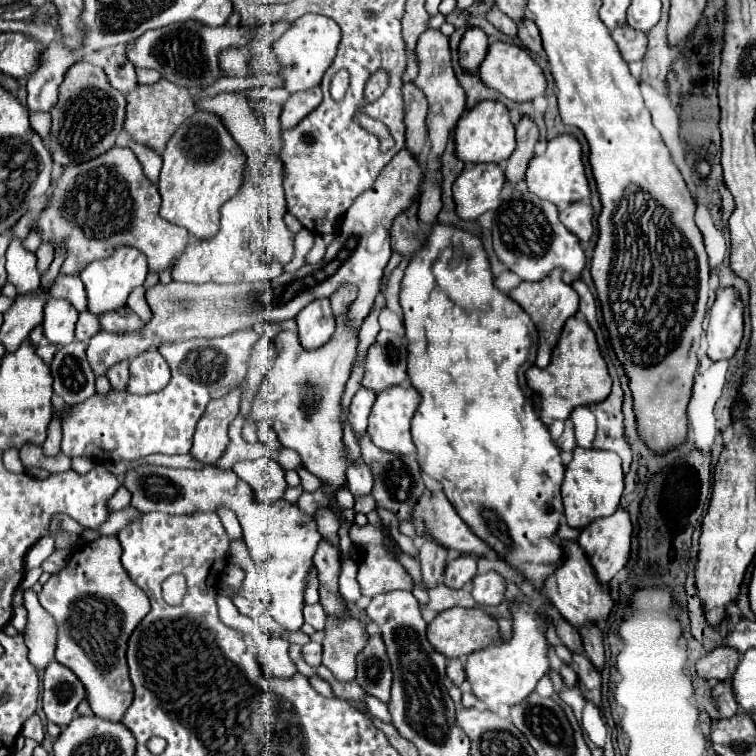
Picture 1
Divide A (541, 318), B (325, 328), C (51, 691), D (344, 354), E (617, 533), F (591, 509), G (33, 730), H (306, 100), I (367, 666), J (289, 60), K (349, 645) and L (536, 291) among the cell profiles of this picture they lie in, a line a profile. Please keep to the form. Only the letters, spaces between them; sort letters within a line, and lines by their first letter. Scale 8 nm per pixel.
A L
B
C
D
E
F
G
H
I
J
K

